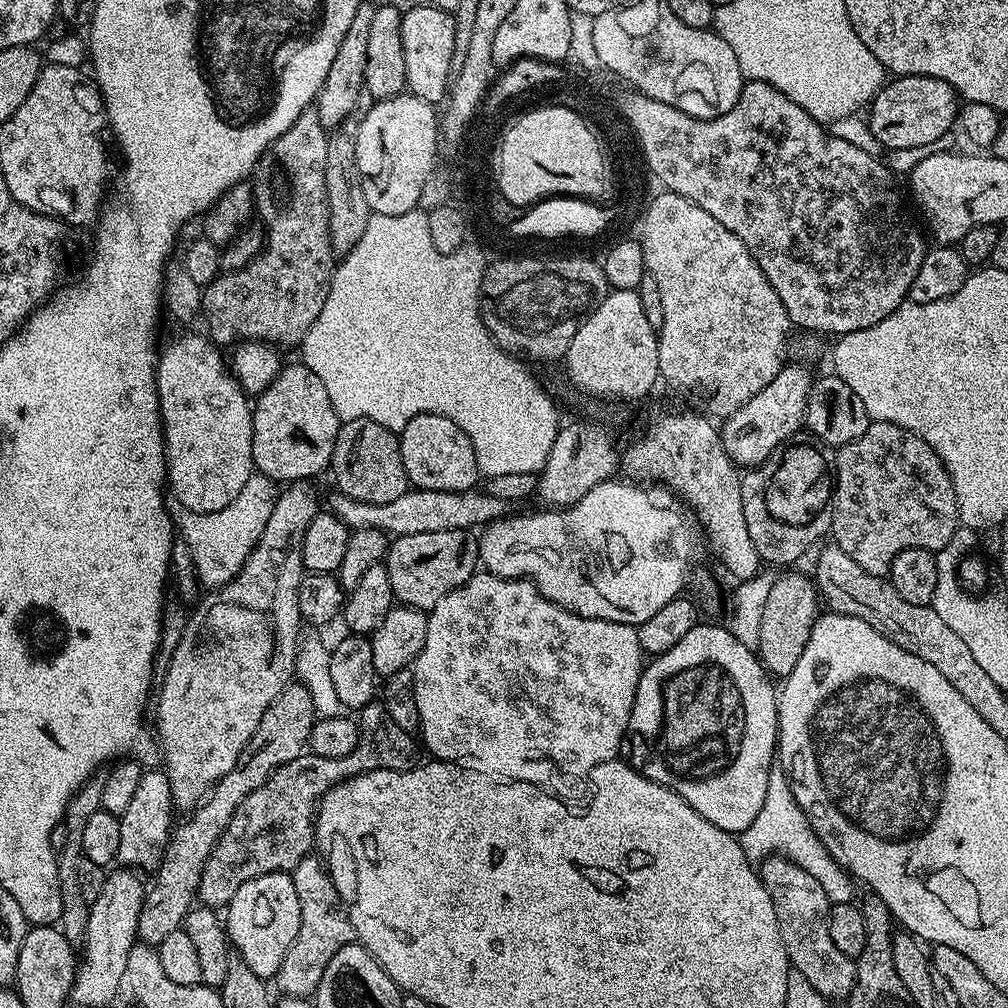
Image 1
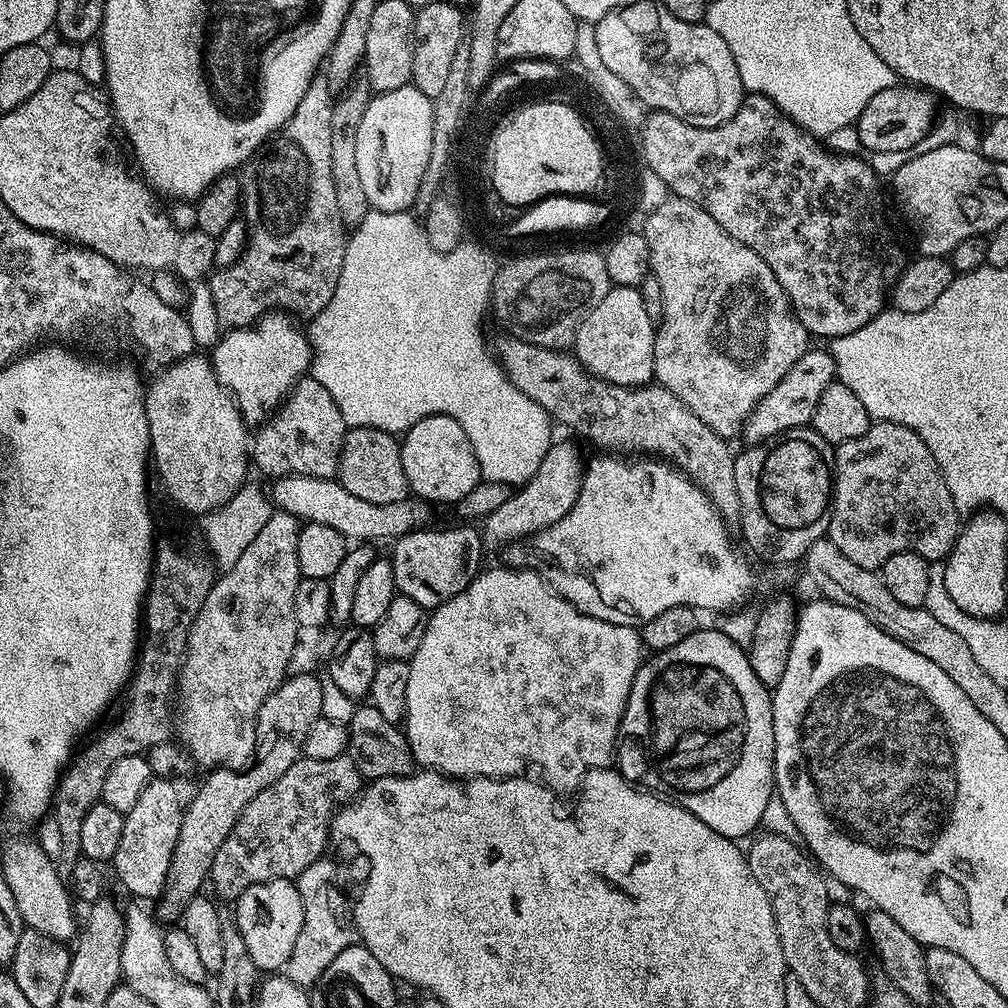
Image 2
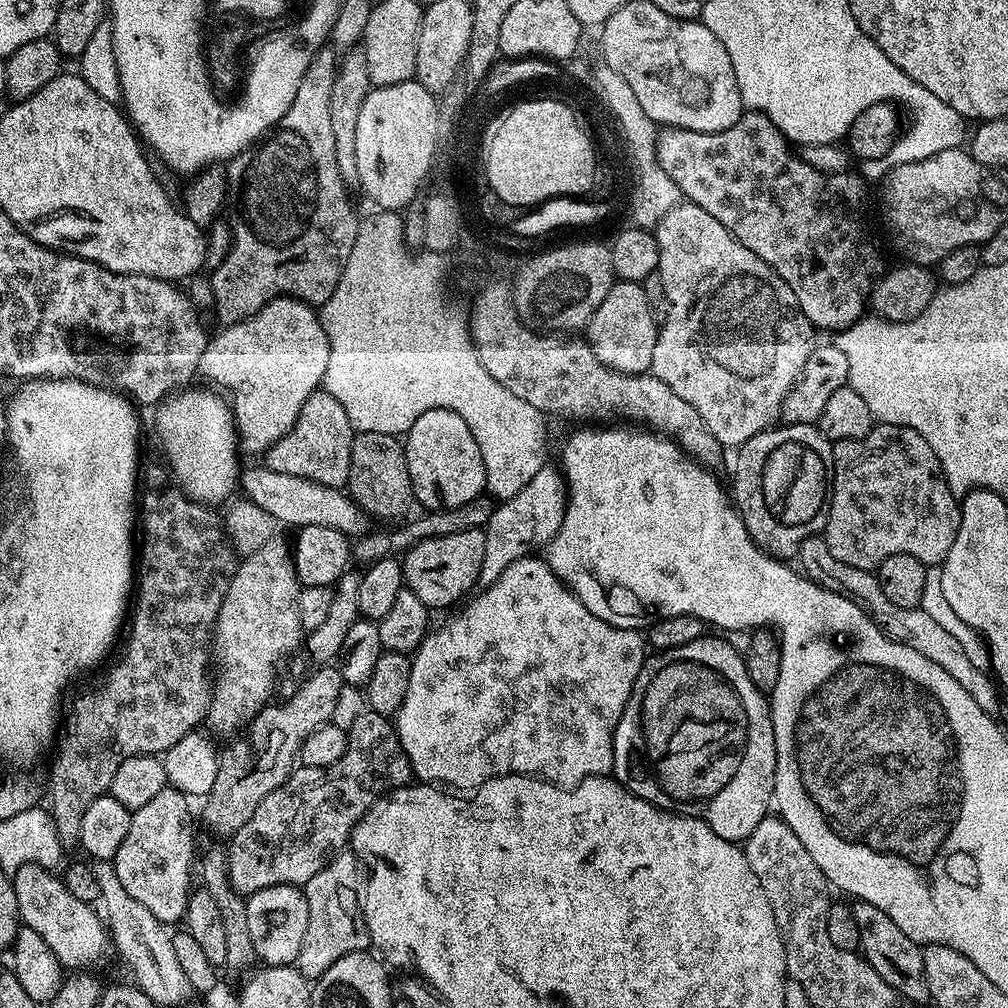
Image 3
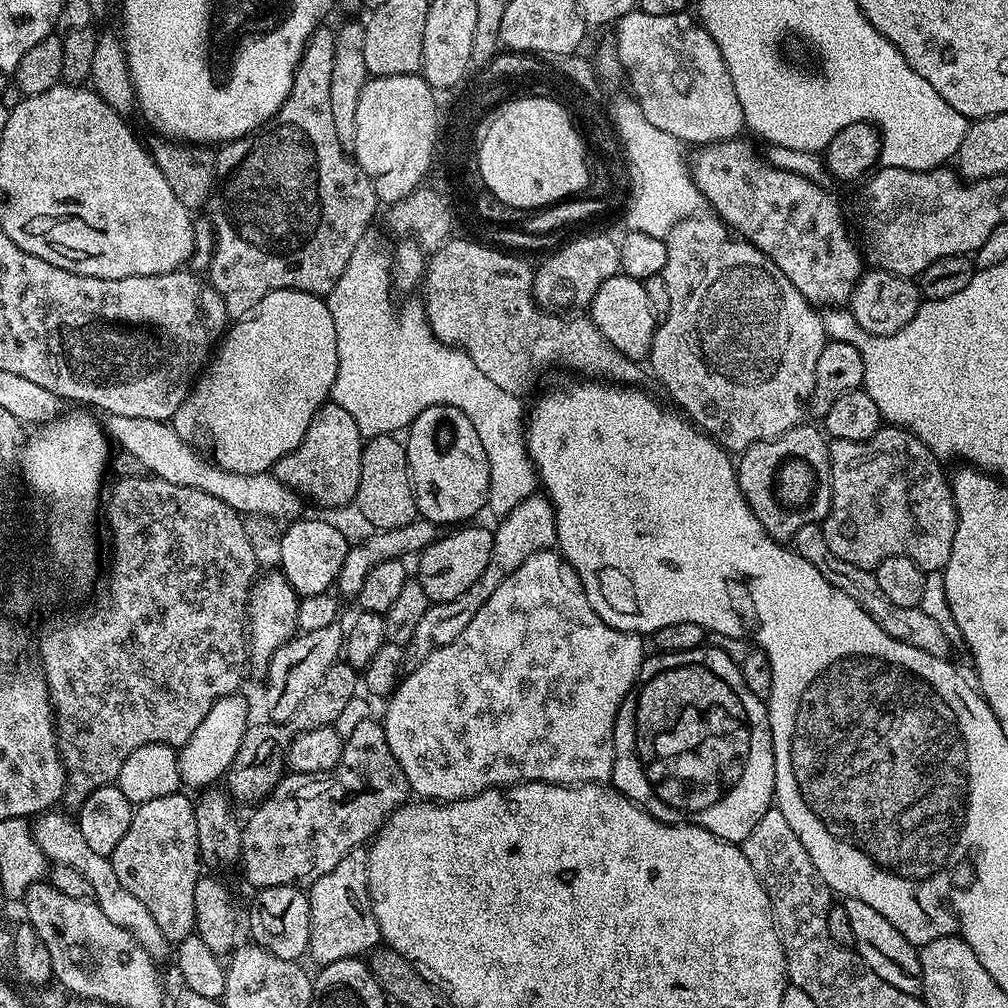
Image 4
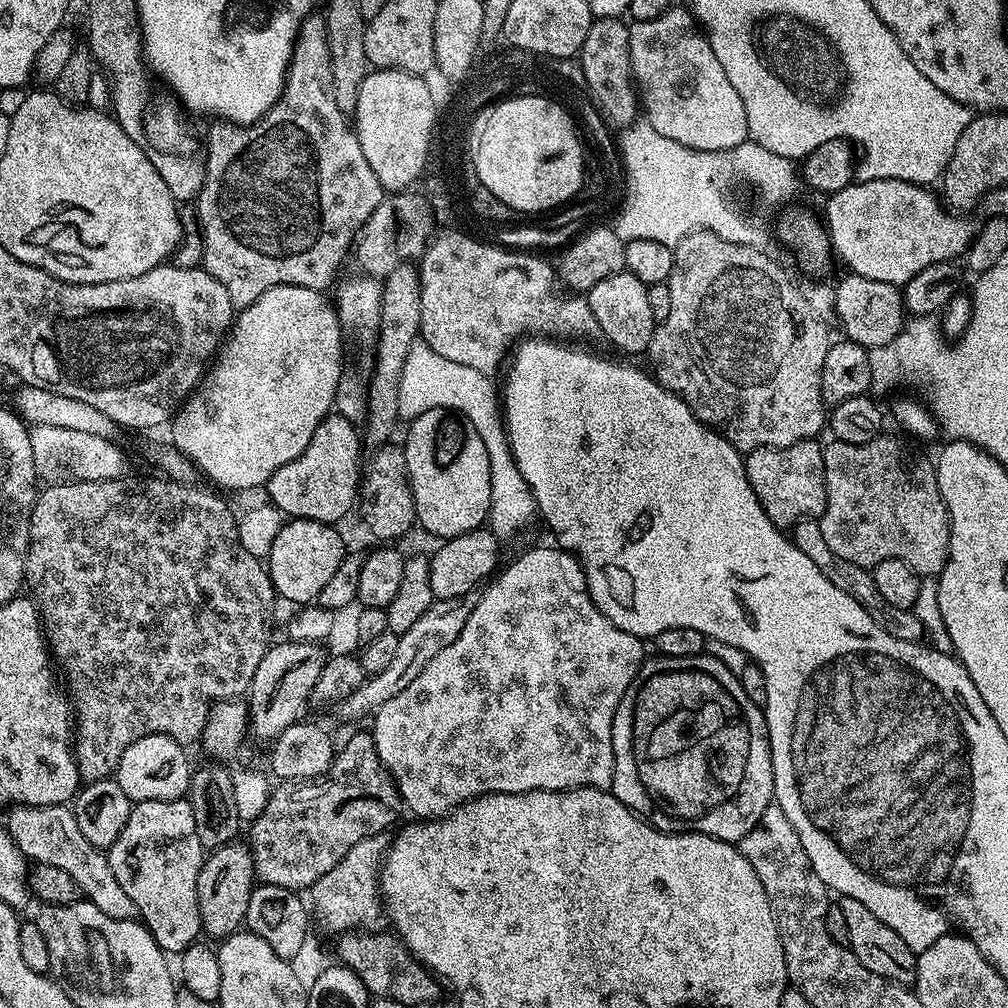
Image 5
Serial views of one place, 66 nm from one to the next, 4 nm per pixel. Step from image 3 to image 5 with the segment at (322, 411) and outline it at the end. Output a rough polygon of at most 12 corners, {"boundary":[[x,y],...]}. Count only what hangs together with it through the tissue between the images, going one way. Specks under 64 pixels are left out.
{"boundary":[[329,414],[274,470],[285,517],[339,525],[362,483],[357,425]]}

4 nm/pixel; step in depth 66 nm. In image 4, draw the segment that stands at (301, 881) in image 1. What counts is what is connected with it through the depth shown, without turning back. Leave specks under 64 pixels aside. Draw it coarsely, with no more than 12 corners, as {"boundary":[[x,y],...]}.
{"boundary":[[368,849],[307,889],[316,966],[381,943],[368,902]]}

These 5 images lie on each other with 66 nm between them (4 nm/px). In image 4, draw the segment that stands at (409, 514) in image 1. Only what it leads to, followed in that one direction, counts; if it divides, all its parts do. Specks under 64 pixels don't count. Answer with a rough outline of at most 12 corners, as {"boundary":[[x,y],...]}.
{"boundary":[[106,414],[104,433],[147,473],[283,522],[299,493],[271,472],[202,460],[171,423]]}

